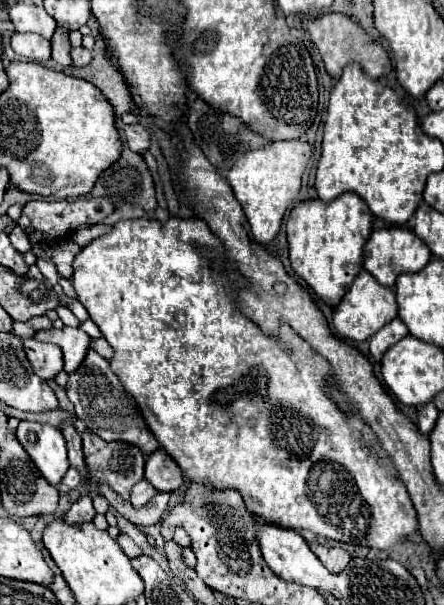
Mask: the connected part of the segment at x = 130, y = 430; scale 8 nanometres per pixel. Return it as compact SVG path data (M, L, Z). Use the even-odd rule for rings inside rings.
M90 345L82 365L68 375L68 399L76 407L78 419L86 423L86 427L102 437L104 441L128 441L138 445L146 455L156 451L160 445L152 431L148 429L146 421L138 413L138 407L134 403L134 397L128 395L120 383L120 379L112 373L106 359L102 359Z

